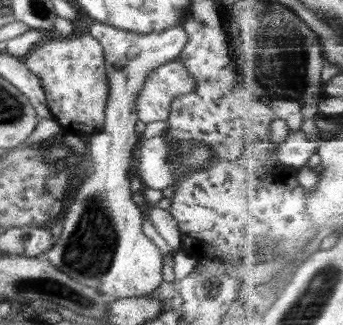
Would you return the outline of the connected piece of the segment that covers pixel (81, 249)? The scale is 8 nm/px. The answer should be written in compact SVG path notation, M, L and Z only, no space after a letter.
M96 21L90 25L88 33L101 43L105 57L106 76L110 86L108 101L106 101L105 124L101 132L89 134L88 149L92 157L92 173L80 183L71 199L72 203L65 208L66 213L62 222L64 229L46 255L48 255L48 261L68 274L68 277L96 289L103 295L110 295L114 299L139 297L160 291L165 287L165 283L162 275L164 255L160 252L160 248L142 232L142 211L140 211L140 205L133 200L131 191L131 178L136 174L136 163L133 157L138 146L138 133L135 130L136 122L139 120L136 98L154 68L178 59L180 52L188 43L189 35L181 24L168 27L160 33L132 33Z

